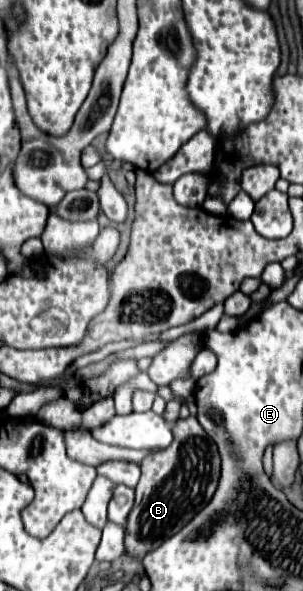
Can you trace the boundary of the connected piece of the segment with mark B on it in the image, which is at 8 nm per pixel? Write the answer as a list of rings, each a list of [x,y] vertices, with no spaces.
[[[197,417],[179,419],[173,427],[173,443],[165,451],[151,453],[141,463],[141,481],[135,487],[135,505],[129,513],[125,535],[125,547],[131,557],[145,557],[157,549],[163,539],[175,535],[177,529],[205,507],[217,489],[219,463],[217,447],[213,439],[205,435]]]

